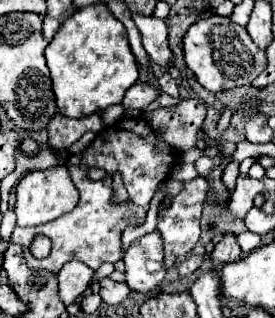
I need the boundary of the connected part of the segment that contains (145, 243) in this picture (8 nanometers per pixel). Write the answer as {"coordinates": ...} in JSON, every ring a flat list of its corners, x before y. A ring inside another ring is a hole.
{"coordinates":[[152,232,132,242,124,254,124,264,126,264,126,284,130,286,130,290,142,294,152,292,164,280,166,274,160,236]]}

